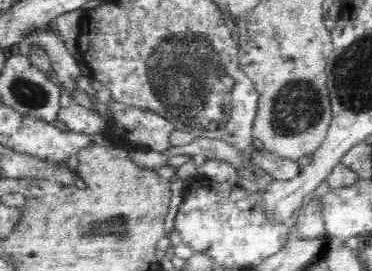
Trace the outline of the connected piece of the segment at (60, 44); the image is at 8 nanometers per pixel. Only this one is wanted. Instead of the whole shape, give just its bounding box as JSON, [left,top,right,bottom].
[26,28,81,106]

